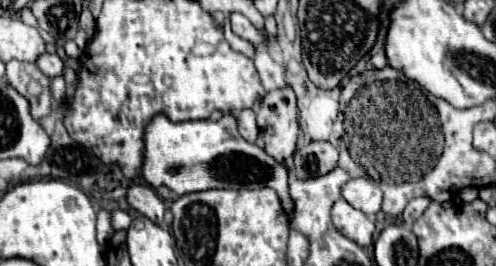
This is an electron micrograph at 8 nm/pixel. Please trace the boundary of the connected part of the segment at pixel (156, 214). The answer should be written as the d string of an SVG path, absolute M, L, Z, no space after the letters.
M132 185L128 189L128 203L142 215L146 215L150 221L154 221L156 225L164 223L164 213L166 213L166 205L164 201L154 193L152 187L148 185Z

